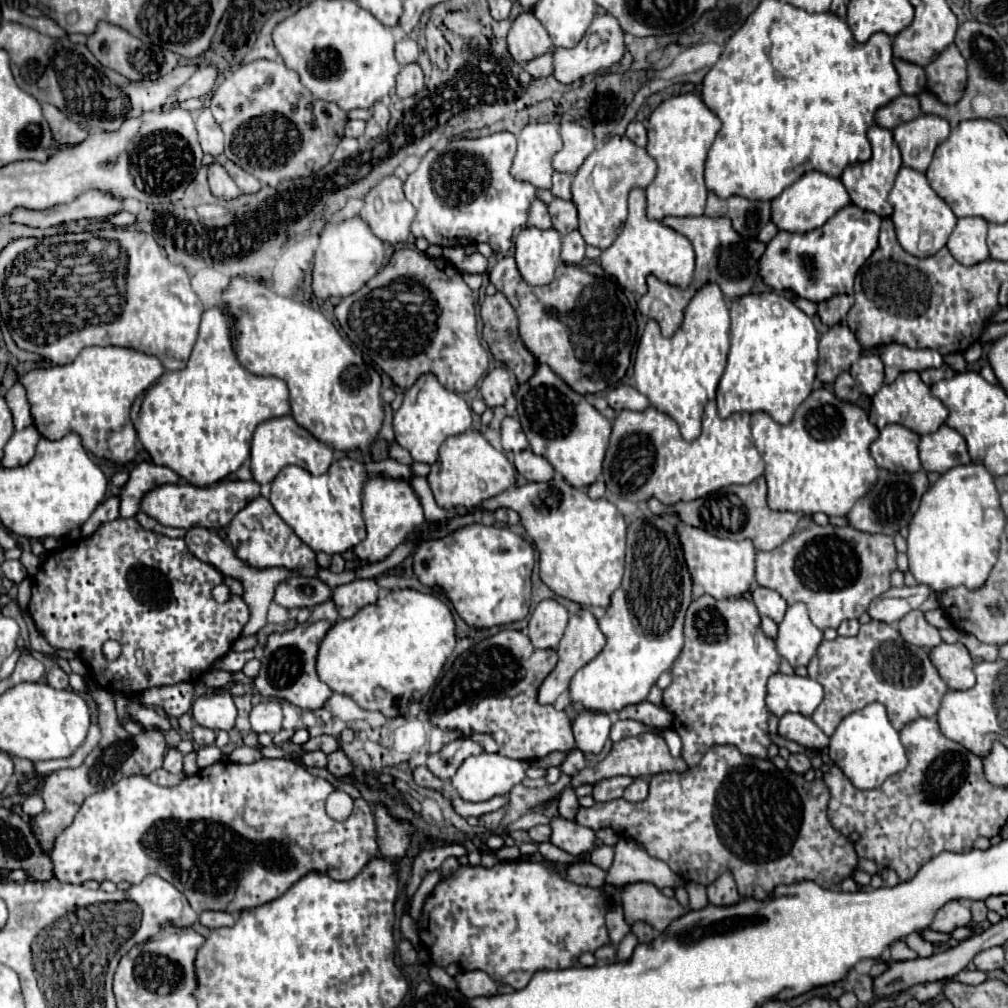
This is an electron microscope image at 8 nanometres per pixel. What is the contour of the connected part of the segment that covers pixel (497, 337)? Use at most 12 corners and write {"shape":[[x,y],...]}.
{"shape":[[502,293],[486,297],[482,321],[490,353],[526,383],[536,357],[518,333]]}

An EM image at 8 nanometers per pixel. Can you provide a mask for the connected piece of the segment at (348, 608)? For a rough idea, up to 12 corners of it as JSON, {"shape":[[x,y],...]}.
{"shape":[[356,579],[334,589],[332,599],[342,619],[376,603],[374,579]]}

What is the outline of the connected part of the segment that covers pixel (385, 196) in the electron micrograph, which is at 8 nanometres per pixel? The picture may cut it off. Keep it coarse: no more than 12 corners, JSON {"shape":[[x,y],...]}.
{"shape":[[382,179],[360,217],[392,245],[408,239],[414,205],[402,181]]}

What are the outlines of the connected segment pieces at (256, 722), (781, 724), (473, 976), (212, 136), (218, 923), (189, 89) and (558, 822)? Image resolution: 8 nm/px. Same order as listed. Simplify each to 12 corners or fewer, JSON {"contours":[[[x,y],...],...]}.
{"contours":[[[262,701],[250,713],[252,731],[278,733],[282,707]],[[800,713],[778,721],[778,735],[804,747],[824,749],[828,737]],[[460,971],[458,989],[466,997],[496,995],[484,971]],[[210,109],[196,119],[198,141],[204,153],[220,155],[224,135]],[[202,911],[200,923],[208,929],[232,927],[226,911]],[[200,67],[162,109],[178,107],[190,97],[202,97],[216,81],[216,69]],[[562,817],[550,819],[550,843],[570,855],[590,853],[592,829]]]}

